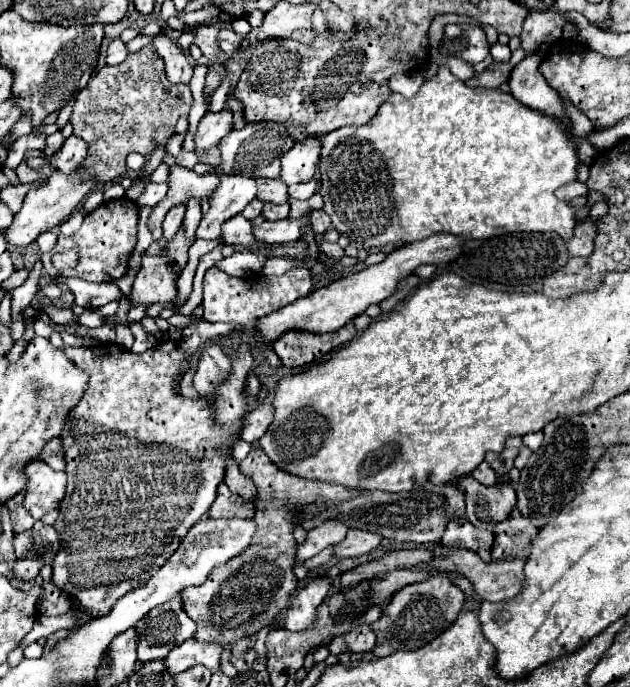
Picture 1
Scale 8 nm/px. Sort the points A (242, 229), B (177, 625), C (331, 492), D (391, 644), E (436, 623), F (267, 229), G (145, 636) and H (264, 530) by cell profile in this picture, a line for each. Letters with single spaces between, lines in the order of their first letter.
A
B G
C H
D E
F

